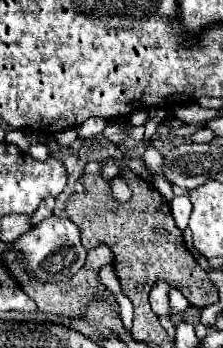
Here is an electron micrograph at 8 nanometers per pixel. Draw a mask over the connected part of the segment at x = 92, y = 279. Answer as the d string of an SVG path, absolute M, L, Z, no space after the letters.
M100 244L96 246L94 250L88 252L88 260L86 260L86 268L82 268L78 274L74 274L70 280L64 280L64 282L56 282L56 284L48 284L46 286L42 282L30 282L30 286L24 286L24 292L28 296L32 296L32 300L38 304L38 308L42 312L54 312L54 314L64 314L64 316L76 316L80 314L80 310L84 310L84 306L88 304L88 298L92 296L104 296L104 298L110 298L114 300L114 296L110 296L98 282L98 268L104 266L104 264L112 264L112 254L110 254L110 248L106 244Z

